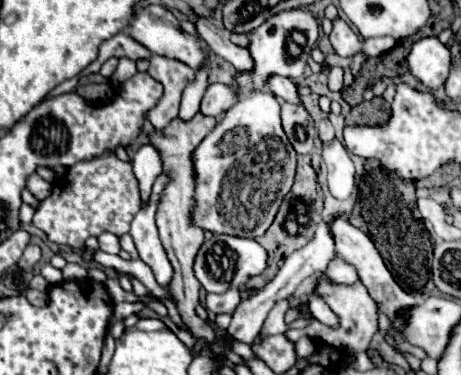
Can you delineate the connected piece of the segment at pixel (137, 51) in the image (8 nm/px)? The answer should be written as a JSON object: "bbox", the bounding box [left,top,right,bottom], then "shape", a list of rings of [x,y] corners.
{"bbox":[80,34,152,76],"shape":[[[116,34],[112,36],[110,40],[106,40],[102,46],[100,46],[100,54],[98,58],[80,74],[80,76],[88,76],[88,74],[94,74],[100,70],[100,66],[108,60],[108,58],[130,58],[130,60],[148,60],[152,56],[152,52],[144,46],[140,46],[134,38],[130,38],[128,34]]]}

